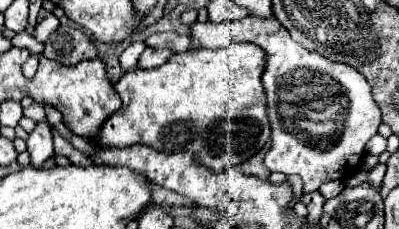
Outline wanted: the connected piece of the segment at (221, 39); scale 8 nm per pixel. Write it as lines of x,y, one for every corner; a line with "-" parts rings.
246,17
224,25
196,21
190,25
190,37
204,49
220,49
230,43
254,43
266,53
262,85
266,93
272,147
264,155
264,165
270,171
300,175
304,193
310,193
318,191
326,181
346,179
350,173
348,155
352,155
352,171
358,169
364,145
376,135
382,121
368,81
354,67
334,63
324,55
316,55
316,51
300,47
274,17

